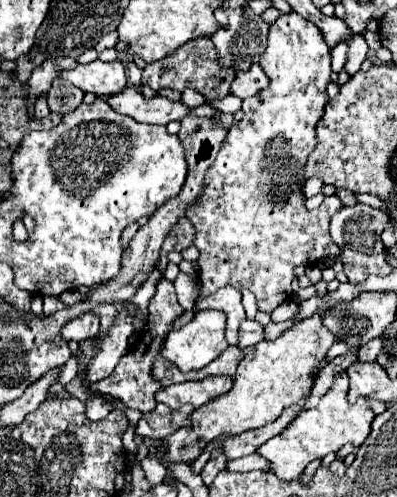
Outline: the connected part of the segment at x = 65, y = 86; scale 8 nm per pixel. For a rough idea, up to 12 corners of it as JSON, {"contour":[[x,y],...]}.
{"contour":[[59,77],[47,93],[51,111],[65,115],[85,93]]}

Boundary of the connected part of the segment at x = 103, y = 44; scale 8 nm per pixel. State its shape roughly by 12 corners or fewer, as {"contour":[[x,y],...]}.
{"contour":[[117,30],[105,34],[95,45],[98,53],[114,48]]}

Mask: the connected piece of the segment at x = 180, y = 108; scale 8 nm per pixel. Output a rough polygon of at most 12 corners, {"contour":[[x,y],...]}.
{"contour":[[135,87],[107,103],[139,123],[181,121],[189,107],[167,97],[145,99]]}

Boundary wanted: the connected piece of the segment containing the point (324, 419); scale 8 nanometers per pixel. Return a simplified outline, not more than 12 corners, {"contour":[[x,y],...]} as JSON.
{"contour":[[343,371],[257,453],[283,481],[367,439],[367,399],[349,405]]}

